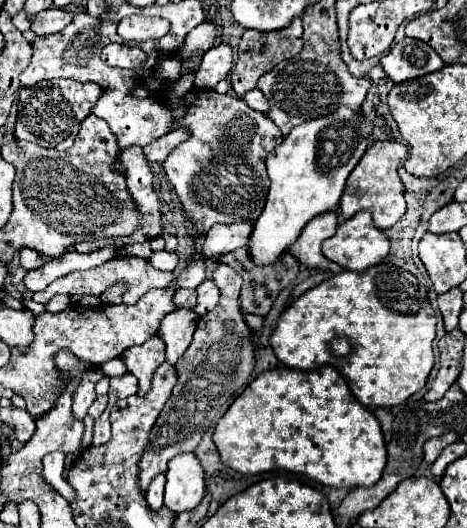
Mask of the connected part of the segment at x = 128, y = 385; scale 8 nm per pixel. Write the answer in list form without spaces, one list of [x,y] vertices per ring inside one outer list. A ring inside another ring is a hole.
[[[126,374],[122,378],[112,378],[108,392],[108,408],[112,408],[112,404],[118,402],[120,398],[132,396],[136,392],[138,392],[138,380],[132,374]]]

